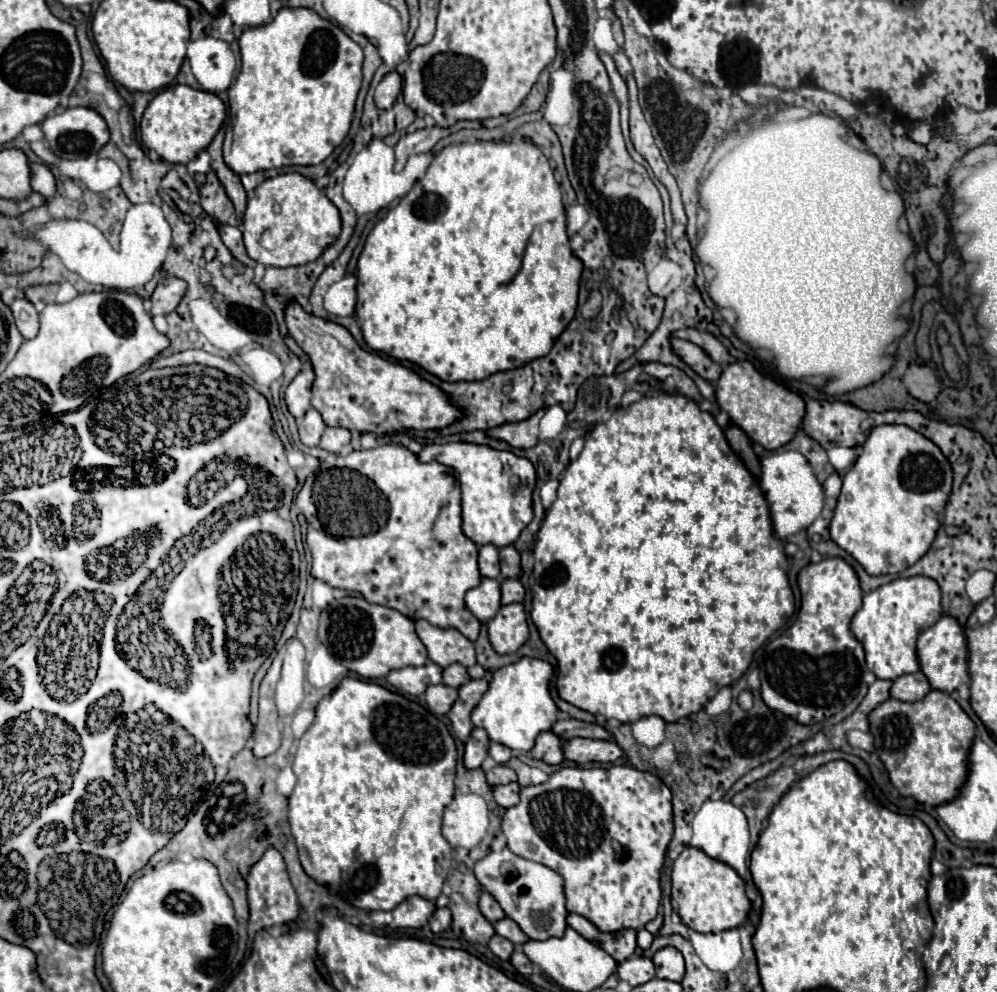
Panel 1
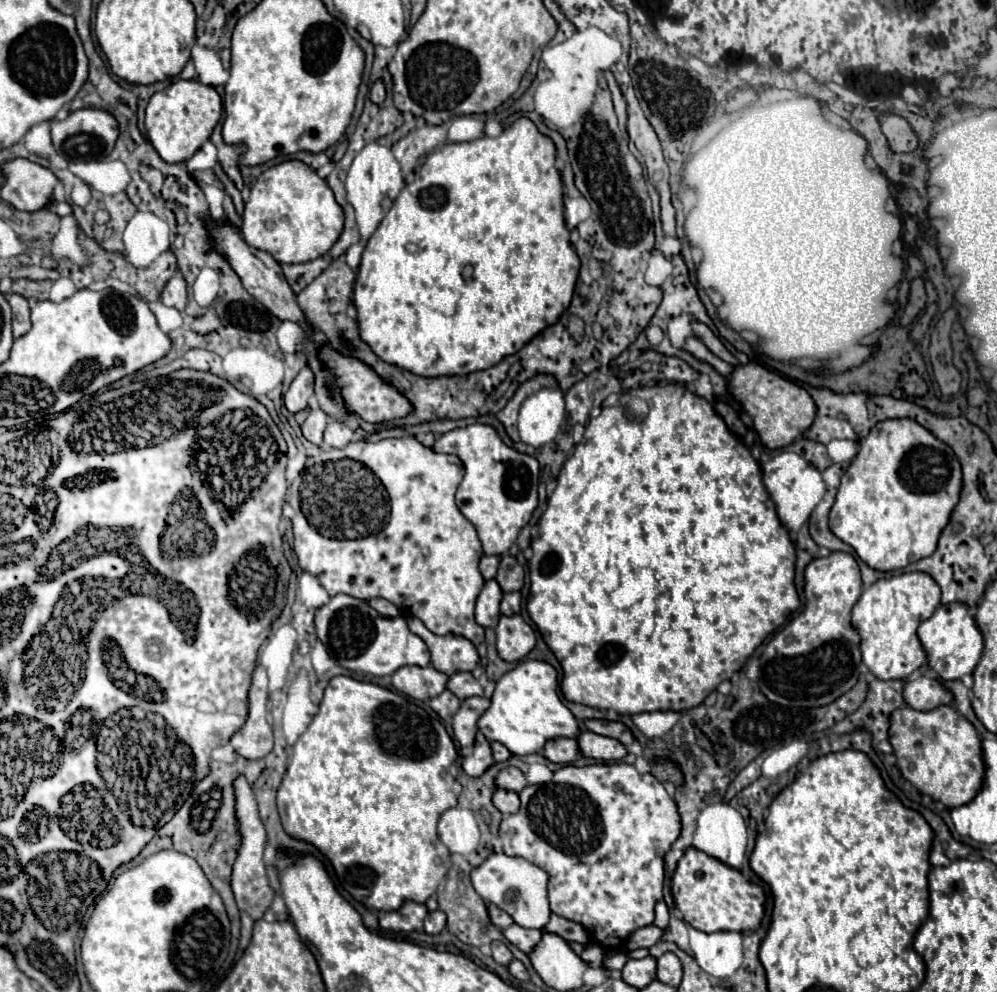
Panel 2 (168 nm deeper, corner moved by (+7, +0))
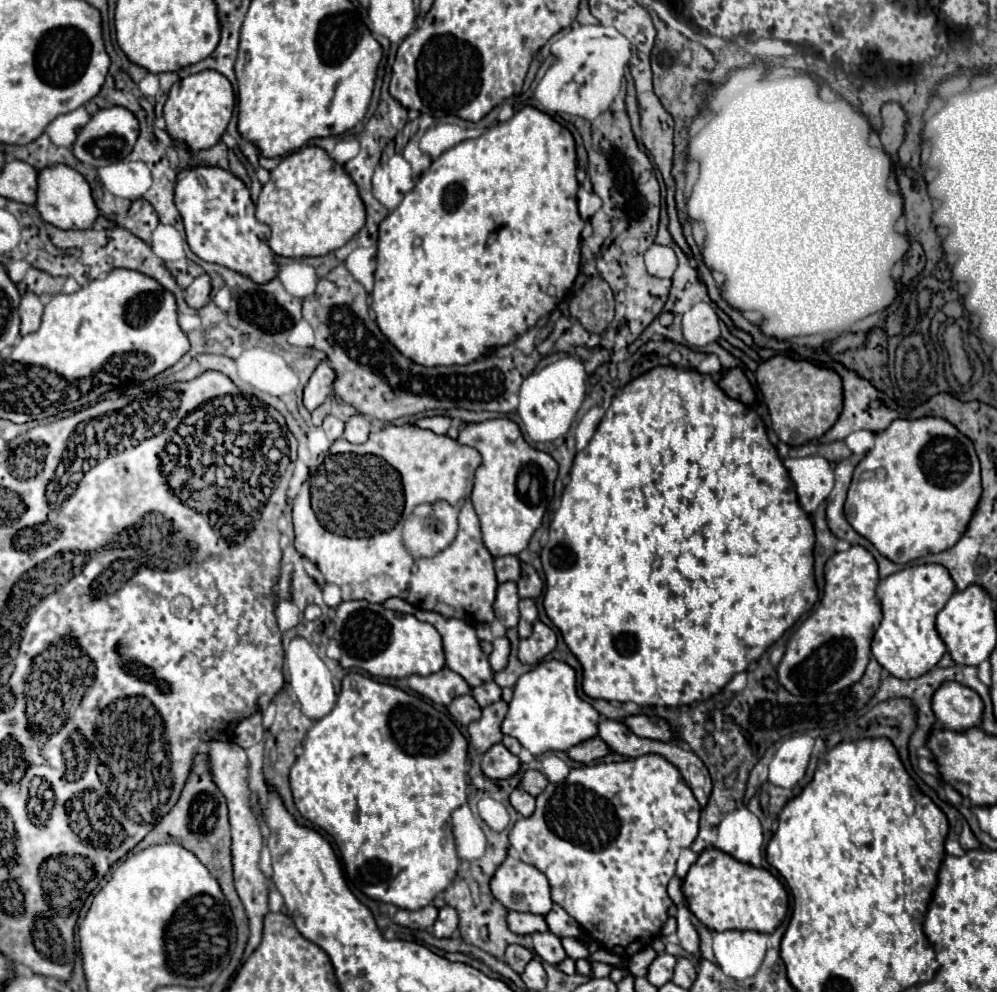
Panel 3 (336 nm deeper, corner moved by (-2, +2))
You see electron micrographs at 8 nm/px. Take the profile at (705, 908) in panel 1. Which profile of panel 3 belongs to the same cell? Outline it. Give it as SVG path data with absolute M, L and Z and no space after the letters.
M716 848L700 852L696 864L684 878L684 894L690 912L710 930L756 930L772 932L788 912L788 892L780 880L764 868L734 860Z

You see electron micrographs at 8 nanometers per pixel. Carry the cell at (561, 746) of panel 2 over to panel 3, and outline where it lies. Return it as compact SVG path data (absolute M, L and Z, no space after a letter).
M596 736L596 738L590 738L590 740L586 740L586 742L582 742L582 744L574 746L574 748L570 748L570 750L568 750L568 756L570 756L572 760L576 760L576 762L590 764L590 762L594 762L594 760L598 760L598 758L604 758L608 752L610 752L608 744L606 744L602 738Z

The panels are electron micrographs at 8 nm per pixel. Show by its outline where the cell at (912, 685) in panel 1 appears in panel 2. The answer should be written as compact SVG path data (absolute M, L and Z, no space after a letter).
M913 676L903 686L905 702L915 710L931 710L939 704L951 704L951 694L939 680L929 676Z

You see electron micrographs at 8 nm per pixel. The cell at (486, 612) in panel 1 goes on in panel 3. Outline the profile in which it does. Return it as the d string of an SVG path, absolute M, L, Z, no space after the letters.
M506 582L498 586L496 592L496 602L494 602L494 612L496 618L506 626L506 628L516 628L518 620L520 620L520 612L518 612L518 588L514 582Z

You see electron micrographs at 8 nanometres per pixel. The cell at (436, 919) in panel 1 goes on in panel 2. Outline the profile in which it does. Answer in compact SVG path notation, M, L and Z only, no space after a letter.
M441 910L429 912L427 920L425 920L425 932L427 934L439 934L445 928L445 916Z

